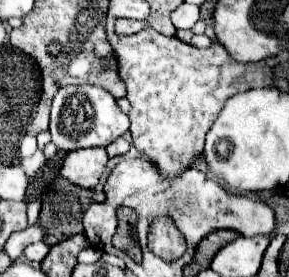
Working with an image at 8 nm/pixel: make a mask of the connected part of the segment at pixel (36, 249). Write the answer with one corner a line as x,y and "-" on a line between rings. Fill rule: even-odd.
39,241
39,243
31,243
25,251
23,251
23,257
27,259
27,261
43,261
45,259
45,255
49,253
49,245
45,243
45,241

